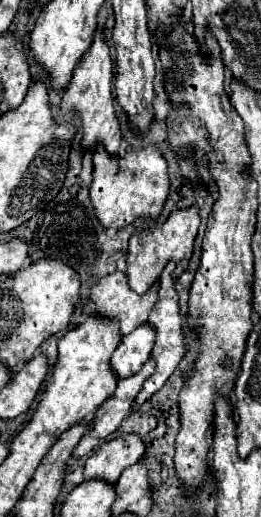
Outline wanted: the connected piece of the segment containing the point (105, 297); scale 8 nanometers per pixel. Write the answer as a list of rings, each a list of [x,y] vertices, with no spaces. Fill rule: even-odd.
[[[114,271],[106,275],[90,291],[94,311],[102,311],[106,317],[118,319],[122,335],[146,323],[150,307],[154,307],[156,299],[158,299],[158,283],[154,283],[144,295],[132,293],[126,271]]]

